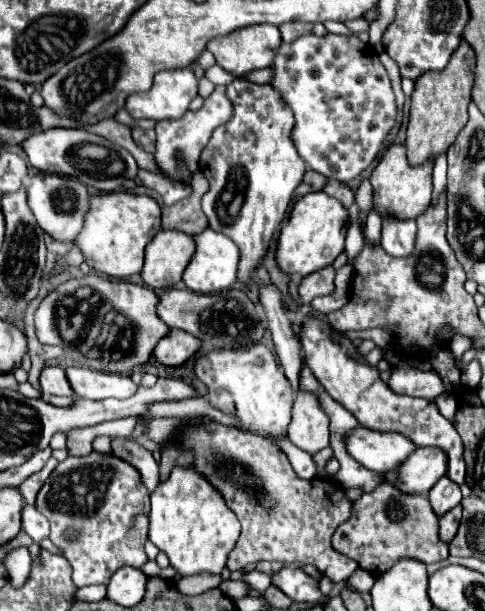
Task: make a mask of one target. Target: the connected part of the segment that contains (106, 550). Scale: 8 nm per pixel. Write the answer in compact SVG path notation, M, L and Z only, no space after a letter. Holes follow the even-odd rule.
M92 452L60 462L38 492L36 508L48 518L50 540L70 562L72 580L78 588L108 584L118 568L138 568L148 560L144 554L150 512L148 490L144 490L136 470L112 454ZM64 526L76 526L76 530L80 530L80 542L64 542L64 538L60 538Z

